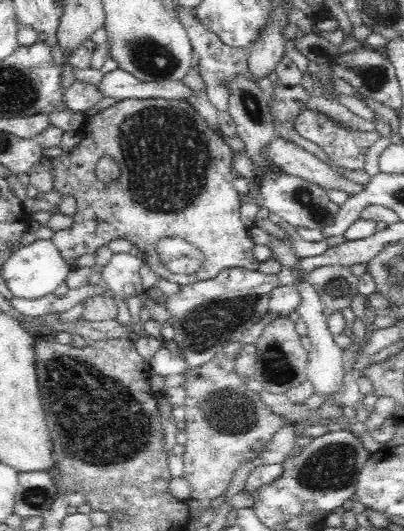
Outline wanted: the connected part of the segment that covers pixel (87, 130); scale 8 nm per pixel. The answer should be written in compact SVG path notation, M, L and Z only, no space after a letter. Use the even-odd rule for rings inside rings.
M186 98L165 100L125 99L88 118L77 131L80 137L78 147L64 151L63 155L52 158L54 163L54 190L76 199L76 213L72 225L65 230L54 232L51 240L61 252L67 265L76 269L76 259L85 254L94 255L97 249L107 246L112 239L128 239L133 243L135 254L142 263L150 265L150 270L158 277L173 281L181 286L214 279L226 269L248 269L258 271L258 260L254 257L254 242L248 236L248 229L240 219L241 199L233 185L234 152L229 148L228 138L214 131L194 106ZM108 156L120 166L120 179L112 185L98 180L98 161ZM177 235L196 245L205 256L204 264L194 275L171 273L162 264L156 252L157 241L164 236Z

